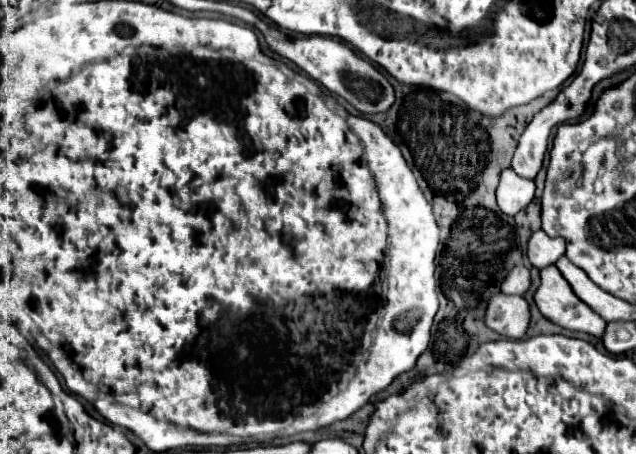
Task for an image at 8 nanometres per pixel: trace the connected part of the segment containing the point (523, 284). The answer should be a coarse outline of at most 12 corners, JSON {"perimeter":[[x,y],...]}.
{"perimeter":[[516,265],[500,283],[508,295],[524,295],[530,271]]}

